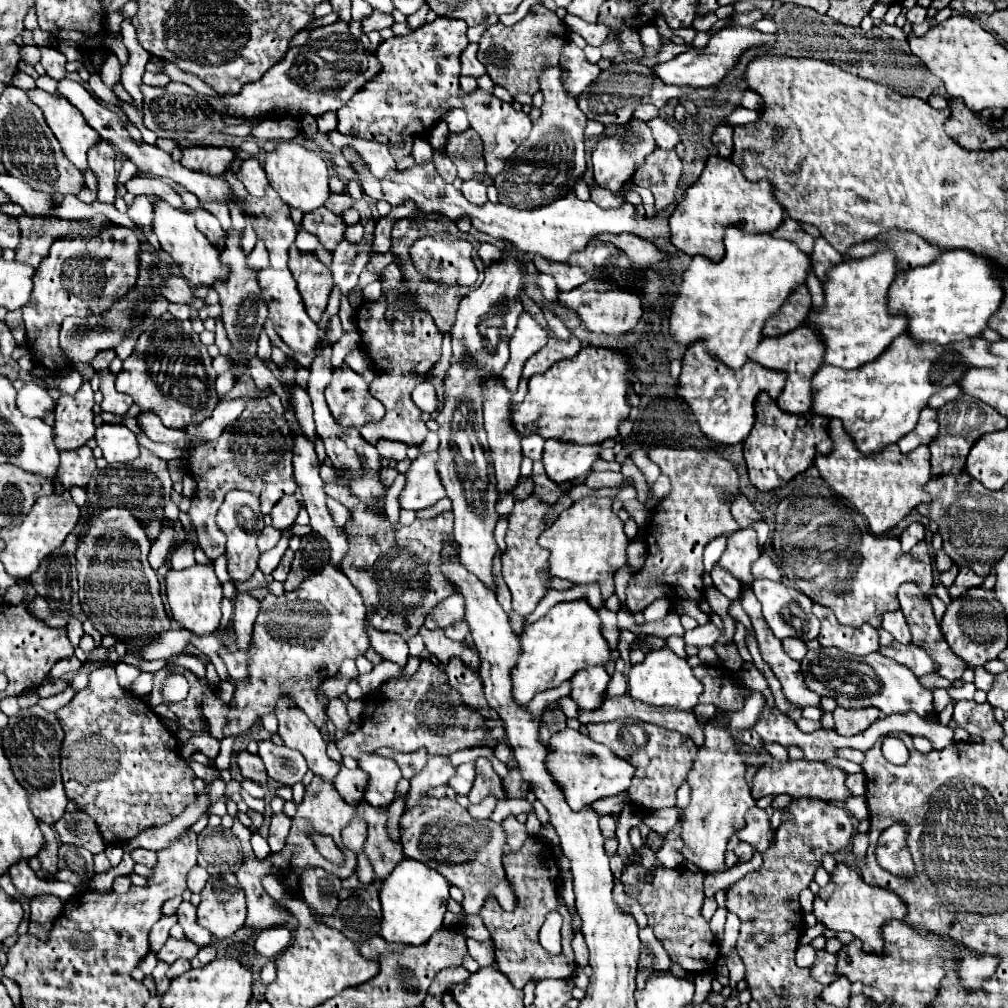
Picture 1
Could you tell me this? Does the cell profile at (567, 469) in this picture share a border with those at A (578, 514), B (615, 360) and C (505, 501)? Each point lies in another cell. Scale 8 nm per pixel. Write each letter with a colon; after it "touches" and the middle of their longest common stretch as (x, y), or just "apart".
A: apart
B: touches (572, 440)
C: apart

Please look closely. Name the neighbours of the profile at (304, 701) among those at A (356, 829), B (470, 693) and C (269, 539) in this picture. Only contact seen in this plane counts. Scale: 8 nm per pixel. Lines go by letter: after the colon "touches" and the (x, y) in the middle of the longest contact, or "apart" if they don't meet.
A: apart
B: apart
C: apart

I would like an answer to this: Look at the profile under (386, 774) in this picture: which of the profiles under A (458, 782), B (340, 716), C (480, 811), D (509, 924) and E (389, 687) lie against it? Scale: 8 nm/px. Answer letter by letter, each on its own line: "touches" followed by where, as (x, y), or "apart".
A: apart
B: apart
C: apart
D: apart
E: touches (364, 753)

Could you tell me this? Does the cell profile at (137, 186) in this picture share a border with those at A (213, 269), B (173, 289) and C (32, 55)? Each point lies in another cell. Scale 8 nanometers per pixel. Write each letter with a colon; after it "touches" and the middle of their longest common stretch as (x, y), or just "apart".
A: touches (167, 202)
B: apart
C: apart

